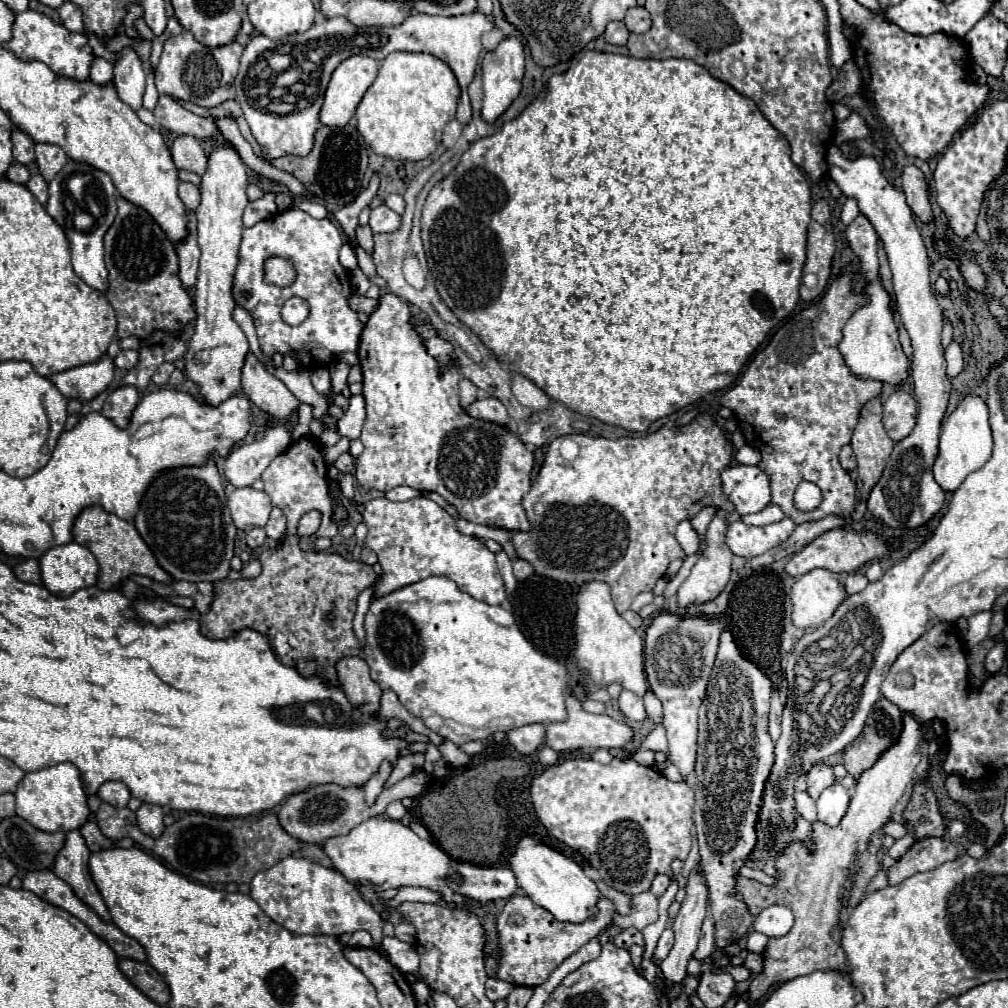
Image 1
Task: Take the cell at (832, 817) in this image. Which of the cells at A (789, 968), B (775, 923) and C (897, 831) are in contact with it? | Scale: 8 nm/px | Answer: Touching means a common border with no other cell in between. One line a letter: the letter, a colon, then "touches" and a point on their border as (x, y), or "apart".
A: touches (840, 818)
B: apart
C: apart

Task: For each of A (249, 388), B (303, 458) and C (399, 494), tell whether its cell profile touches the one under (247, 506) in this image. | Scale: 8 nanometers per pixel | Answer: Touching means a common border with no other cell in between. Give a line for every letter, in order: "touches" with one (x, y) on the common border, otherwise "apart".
A: apart
B: touches (268, 497)
C: apart

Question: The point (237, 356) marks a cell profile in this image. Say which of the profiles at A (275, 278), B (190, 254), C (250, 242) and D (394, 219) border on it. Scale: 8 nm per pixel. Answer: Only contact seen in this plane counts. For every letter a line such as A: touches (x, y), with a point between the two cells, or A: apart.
A: apart
B: touches (198, 247)
C: touches (236, 267)
D: apart

